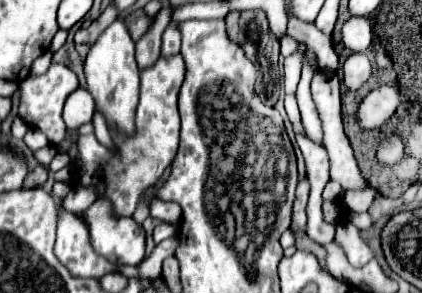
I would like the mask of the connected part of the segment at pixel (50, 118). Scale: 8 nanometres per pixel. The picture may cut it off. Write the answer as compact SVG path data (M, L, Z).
M50 64L50 68L48 68L46 74L40 74L40 76L34 76L34 74L32 74L32 76L28 76L26 80L20 82L20 106L18 106L18 116L20 116L26 124L42 130L42 132L48 136L50 144L56 146L56 144L60 144L60 142L64 140L64 136L66 136L66 124L64 124L64 120L62 120L62 106L64 106L66 96L68 96L74 88L78 88L78 78L76 78L76 74L74 74L70 68L64 66L64 64Z

